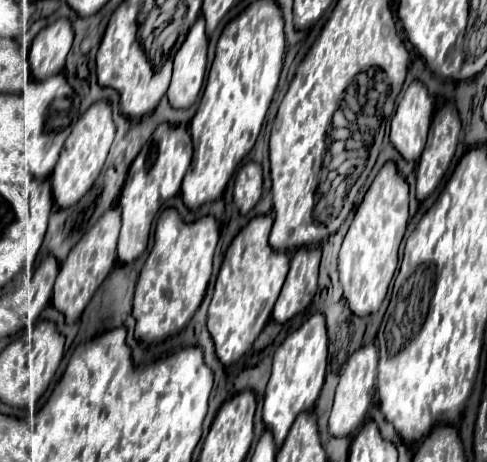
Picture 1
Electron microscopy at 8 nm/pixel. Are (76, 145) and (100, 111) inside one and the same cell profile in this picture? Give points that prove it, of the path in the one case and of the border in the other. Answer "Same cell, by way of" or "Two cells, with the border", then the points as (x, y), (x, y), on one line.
Same cell, by way of (102, 125)

